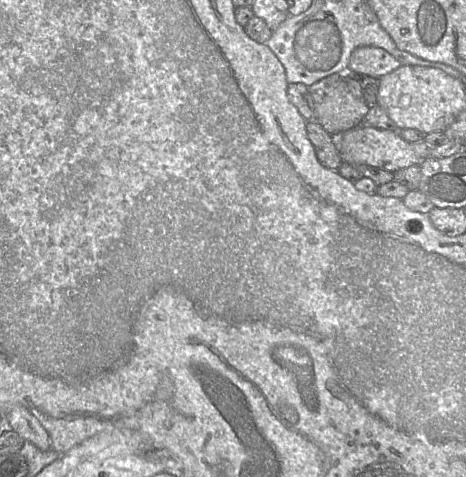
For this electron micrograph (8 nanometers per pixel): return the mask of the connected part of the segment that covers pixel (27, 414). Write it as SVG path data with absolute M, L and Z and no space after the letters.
M15 406L7 414L7 427L42 451L51 448L50 436L39 420L24 406Z

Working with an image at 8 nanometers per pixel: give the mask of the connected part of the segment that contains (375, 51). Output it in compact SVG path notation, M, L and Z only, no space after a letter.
M356 48L349 61L349 72L380 78L401 66L401 63L382 48Z

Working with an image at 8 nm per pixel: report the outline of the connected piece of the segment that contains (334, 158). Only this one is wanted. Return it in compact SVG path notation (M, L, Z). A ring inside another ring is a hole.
M316 120L306 122L306 132L320 163L326 168L337 170L343 163L337 139L327 133Z

